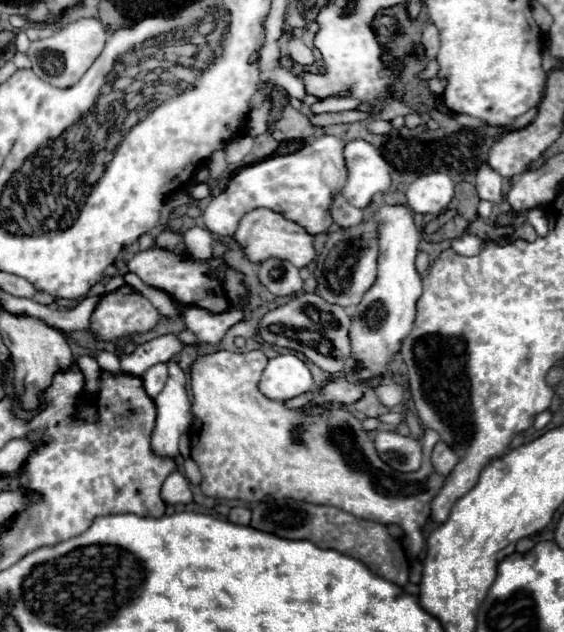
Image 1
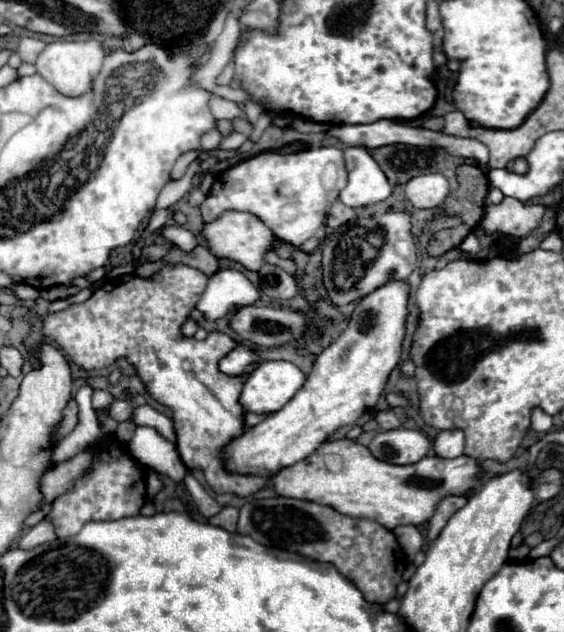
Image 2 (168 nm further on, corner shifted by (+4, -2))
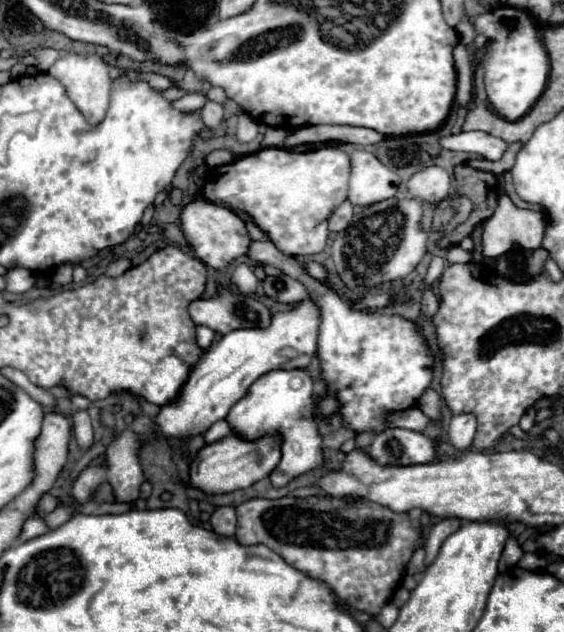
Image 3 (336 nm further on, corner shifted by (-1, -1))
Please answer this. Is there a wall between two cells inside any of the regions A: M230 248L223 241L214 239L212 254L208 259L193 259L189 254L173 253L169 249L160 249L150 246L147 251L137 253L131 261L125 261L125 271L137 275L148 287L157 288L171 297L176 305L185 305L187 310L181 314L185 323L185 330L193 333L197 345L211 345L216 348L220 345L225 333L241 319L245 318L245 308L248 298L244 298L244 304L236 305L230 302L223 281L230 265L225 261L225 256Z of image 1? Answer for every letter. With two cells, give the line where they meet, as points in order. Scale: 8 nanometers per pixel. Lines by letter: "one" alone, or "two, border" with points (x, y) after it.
A: two, border (230, 302), (227, 310), (215, 313), (205, 308), (187, 307)

